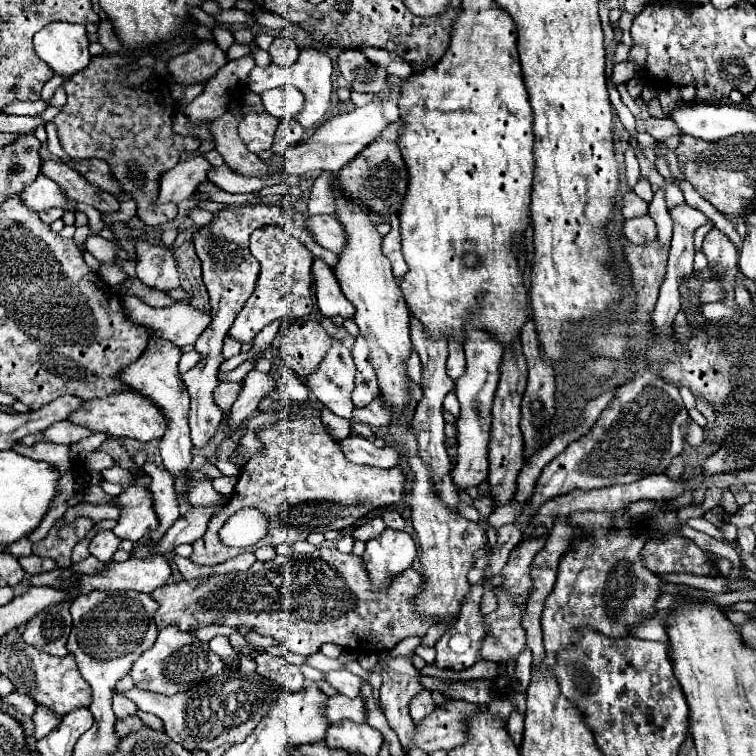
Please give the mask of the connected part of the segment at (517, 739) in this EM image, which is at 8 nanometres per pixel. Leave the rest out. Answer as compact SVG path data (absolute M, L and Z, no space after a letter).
M514 707L514 711L506 721L506 727L508 727L508 733L514 737L514 743L520 747L522 735L524 735L524 713L518 713L518 709Z

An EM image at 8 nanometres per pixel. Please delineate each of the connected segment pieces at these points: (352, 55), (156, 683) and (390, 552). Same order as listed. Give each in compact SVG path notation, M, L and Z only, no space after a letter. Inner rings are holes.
M344 49L338 55L338 69L354 91L378 93L386 87L388 73L382 67L372 65L358 49Z
M168 627L158 633L154 647L136 659L136 665L132 665L130 675L138 689L156 691L162 695L176 695L180 691L192 689L192 685L198 685L214 677L222 669L224 669L222 659L214 651L210 651L208 643L198 641L192 633L182 633L176 627Z
M384 529L380 537L366 543L362 555L372 589L388 589L392 577L404 573L416 559L416 545L406 531Z

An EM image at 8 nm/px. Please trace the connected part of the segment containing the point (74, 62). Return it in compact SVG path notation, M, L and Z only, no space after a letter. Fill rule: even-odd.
M54 21L34 35L34 49L54 75L68 79L86 69L92 59L86 35L85 25Z

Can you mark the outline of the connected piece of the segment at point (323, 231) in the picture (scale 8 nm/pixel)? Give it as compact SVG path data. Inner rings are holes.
M314 215L314 217L308 217L306 223L308 223L310 235L318 245L334 253L340 253L344 249L346 233L334 215Z

